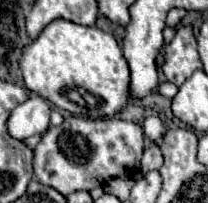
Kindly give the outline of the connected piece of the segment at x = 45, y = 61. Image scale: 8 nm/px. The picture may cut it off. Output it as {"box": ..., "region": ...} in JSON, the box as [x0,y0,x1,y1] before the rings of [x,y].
{"box":[20,18,130,116],"region":[[[64,18],[52,20],[36,40],[22,48],[20,70],[30,92],[74,116],[114,116],[130,100],[126,98],[130,70],[122,58],[122,48],[112,34],[96,26],[80,26]]]}

